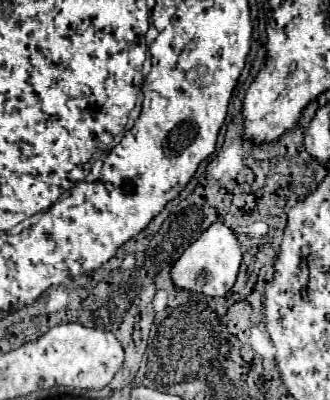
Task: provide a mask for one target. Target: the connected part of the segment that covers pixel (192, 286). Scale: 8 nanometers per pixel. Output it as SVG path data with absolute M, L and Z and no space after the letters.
M216 221L174 263L172 281L180 289L198 291L210 297L224 297L236 281L240 263L242 263L242 249L236 233L228 225L222 225L220 221Z

